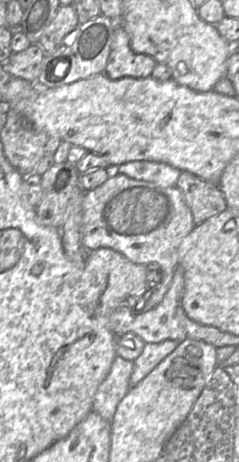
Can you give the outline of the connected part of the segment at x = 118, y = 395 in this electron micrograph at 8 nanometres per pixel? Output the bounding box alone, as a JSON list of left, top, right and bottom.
[93,355,134,423]

